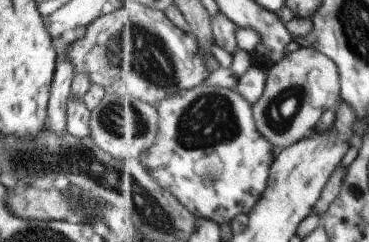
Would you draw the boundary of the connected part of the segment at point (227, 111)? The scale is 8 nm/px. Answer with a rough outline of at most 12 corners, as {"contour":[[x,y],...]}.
{"contour":[[202,84],[140,159],[198,218],[252,212],[277,159],[253,104]]}

